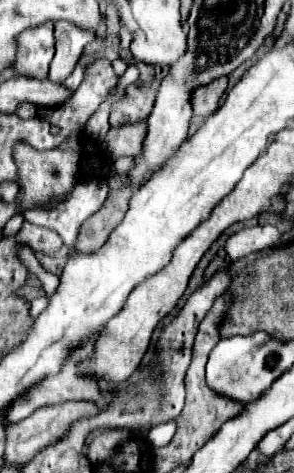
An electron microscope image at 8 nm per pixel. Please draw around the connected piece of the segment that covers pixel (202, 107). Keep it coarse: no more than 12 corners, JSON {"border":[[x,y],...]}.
{"border":[[228,77],[198,87],[192,93],[194,115],[214,113]]}

